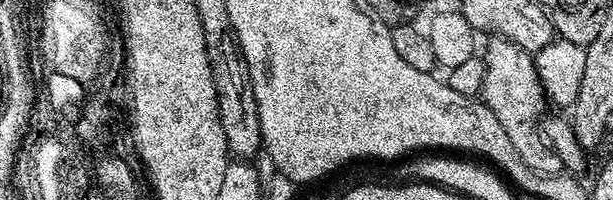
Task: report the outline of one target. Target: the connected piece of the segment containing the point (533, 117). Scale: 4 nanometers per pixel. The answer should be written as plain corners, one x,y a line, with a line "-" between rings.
492,37
487,51
481,54
483,63
483,85
481,87
481,101
501,120
501,128
509,132
509,140
513,140
513,148
538,174
564,173
563,161
555,155
547,141
543,139
541,119
543,109
549,106
549,99
543,92
543,82
539,79
539,70
535,66
535,59
522,50
517,44
508,42
506,38

